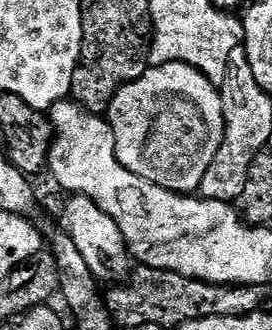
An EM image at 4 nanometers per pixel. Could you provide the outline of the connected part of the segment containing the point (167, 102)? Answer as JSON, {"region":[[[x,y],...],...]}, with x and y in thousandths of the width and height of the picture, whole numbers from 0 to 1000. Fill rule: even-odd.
{"region":[[[621,188],[629,209],[599,200],[544,206],[526,233],[445,261],[408,294],[386,355],[415,397],[423,476],[489,530],[533,542],[596,573],[662,591],[717,591],[746,570],[746,545],[820,439],[827,333],[809,273],[776,258],[765,233],[702,233],[688,209],[658,209],[658,188]],[[702,245],[732,245],[732,330],[688,306],[702,294]]]}

